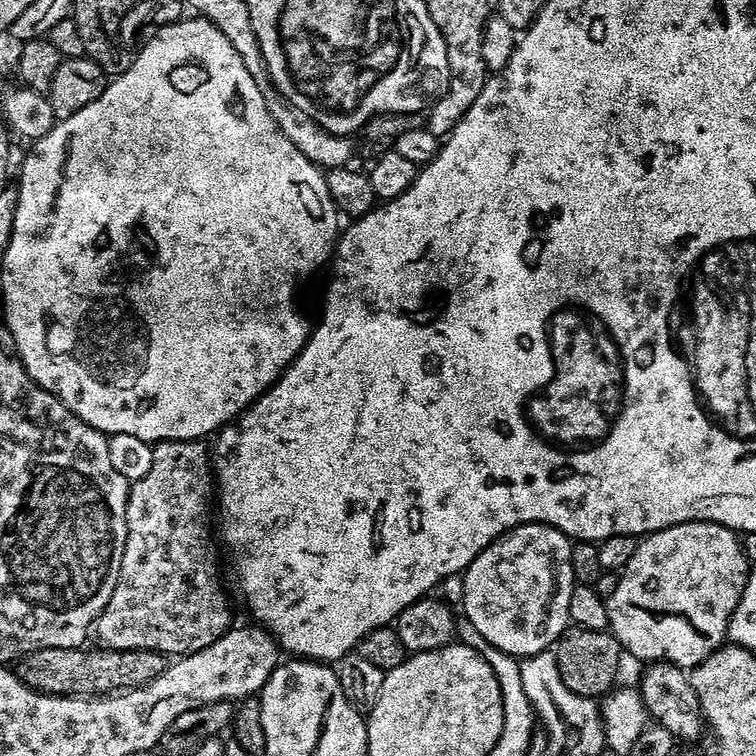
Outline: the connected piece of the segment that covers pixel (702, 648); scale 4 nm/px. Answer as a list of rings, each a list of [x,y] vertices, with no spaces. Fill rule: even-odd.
[[[695,520],[649,532],[637,543],[630,562],[619,573],[620,581],[614,586],[614,594],[606,598],[608,628],[621,649],[639,662],[665,660],[691,670],[721,647],[730,618],[742,598],[749,571],[750,563],[741,537],[721,524]]]

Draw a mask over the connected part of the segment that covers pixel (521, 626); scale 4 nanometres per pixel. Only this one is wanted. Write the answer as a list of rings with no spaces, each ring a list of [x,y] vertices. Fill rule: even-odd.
[[[520,524],[502,533],[490,546],[476,555],[462,573],[464,579],[464,616],[472,623],[473,633],[486,638],[490,646],[513,658],[547,652],[569,627],[568,611],[574,587],[570,554],[573,541],[549,524]]]

